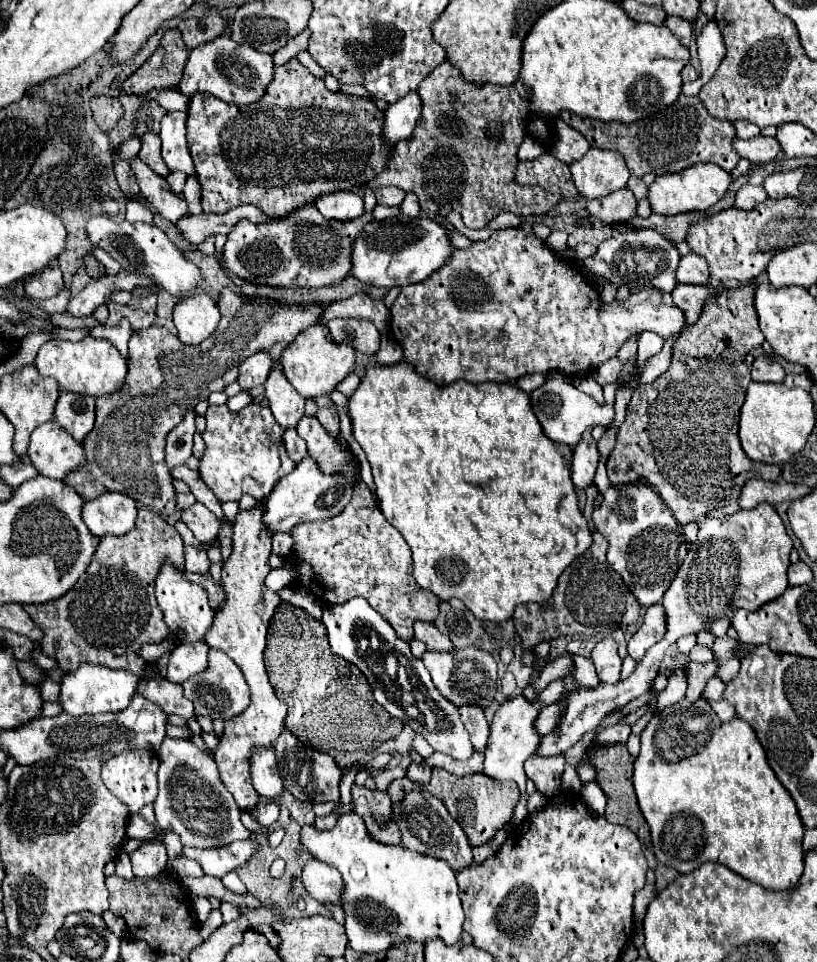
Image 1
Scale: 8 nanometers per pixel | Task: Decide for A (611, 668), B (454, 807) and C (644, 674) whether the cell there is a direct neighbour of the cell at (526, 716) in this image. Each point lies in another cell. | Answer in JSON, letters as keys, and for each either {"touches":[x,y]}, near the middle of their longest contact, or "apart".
{"A":"apart","B":{"touches":[507,780]},"C":{"touches":[539,744]}}

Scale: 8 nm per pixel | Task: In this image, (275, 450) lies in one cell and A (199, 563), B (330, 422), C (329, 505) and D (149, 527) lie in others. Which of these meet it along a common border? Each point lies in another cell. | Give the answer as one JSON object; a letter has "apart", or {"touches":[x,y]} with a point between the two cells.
{"A":"apart","B":"apart","C":{"touches":[279,480]},"D":"apart"}

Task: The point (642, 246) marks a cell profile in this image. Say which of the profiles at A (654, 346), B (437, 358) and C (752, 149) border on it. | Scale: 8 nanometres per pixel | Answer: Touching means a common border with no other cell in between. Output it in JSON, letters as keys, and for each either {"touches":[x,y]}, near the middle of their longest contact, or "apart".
{"A":"apart","B":{"touches":[652,288]},"C":"apart"}

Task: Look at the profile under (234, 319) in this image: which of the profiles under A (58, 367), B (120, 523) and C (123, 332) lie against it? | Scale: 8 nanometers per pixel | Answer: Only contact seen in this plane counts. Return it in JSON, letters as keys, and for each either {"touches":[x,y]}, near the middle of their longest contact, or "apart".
{"A":{"touches":[122,385]},"B":{"touches":[116,492]},"C":{"touches":[128,345]}}

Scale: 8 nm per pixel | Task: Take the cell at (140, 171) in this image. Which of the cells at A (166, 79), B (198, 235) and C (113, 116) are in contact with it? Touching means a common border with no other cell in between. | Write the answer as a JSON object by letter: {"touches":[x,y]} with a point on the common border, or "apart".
{"A":"apart","B":{"touches":[181,217]},"C":"apart"}

